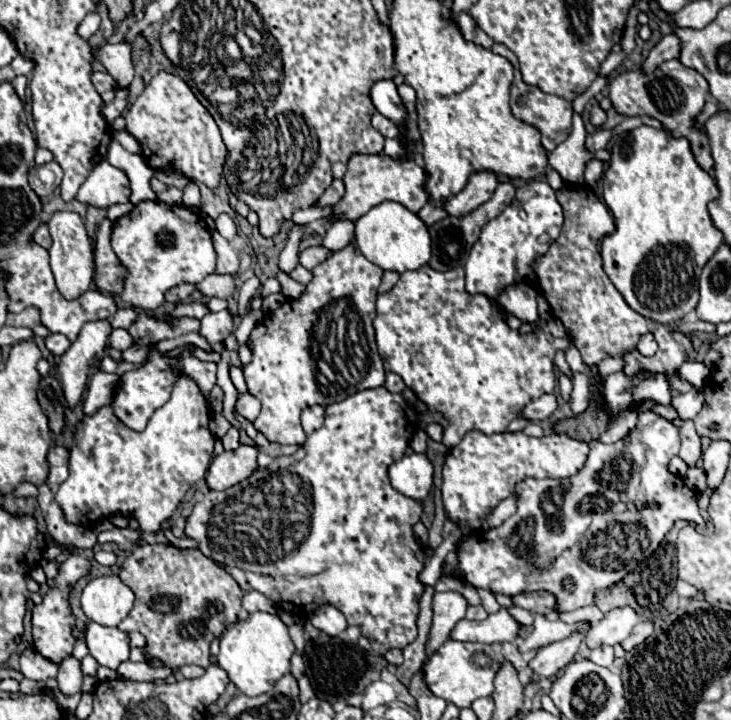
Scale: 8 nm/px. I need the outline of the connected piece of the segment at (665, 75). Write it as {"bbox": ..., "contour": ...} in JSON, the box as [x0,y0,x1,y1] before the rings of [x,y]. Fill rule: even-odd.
{"bbox":[611,60,714,172],"contour":[[[679,60],[663,62],[653,74],[641,74],[639,70],[625,72],[611,80],[611,102],[615,110],[623,116],[651,116],[663,124],[663,128],[677,138],[687,138],[697,164],[705,172],[713,172],[714,160],[711,155],[709,136],[703,128],[697,128],[697,114],[705,106],[705,96],[709,94],[707,80],[693,68],[683,66]]]}

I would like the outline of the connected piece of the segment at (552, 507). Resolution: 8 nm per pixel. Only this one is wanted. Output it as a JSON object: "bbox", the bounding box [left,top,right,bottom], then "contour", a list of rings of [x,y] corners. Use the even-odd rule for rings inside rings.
{"bbox":[455,410,705,612],"contour":[[[649,410],[643,412],[635,430],[625,440],[605,446],[605,452],[601,452],[599,446],[591,446],[587,464],[579,474],[561,482],[551,482],[549,478],[527,478],[517,484],[517,512],[499,528],[491,528],[487,532],[483,530],[479,536],[471,534],[463,544],[459,544],[455,572],[475,588],[485,588],[489,592],[505,596],[547,590],[555,594],[559,612],[573,612],[575,608],[593,604],[597,592],[621,582],[629,572],[637,568],[637,564],[649,558],[677,520],[705,526],[705,520],[701,518],[697,508],[697,494],[685,486],[683,478],[677,478],[667,470],[669,460],[677,452],[679,430],[665,418]],[[567,578],[573,580],[571,592],[563,590],[563,580]]]}

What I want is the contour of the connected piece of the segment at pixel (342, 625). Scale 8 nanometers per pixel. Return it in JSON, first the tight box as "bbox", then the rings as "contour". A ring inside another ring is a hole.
{"bbox":[311,604,347,636],"contour":[[[325,604],[319,610],[315,610],[311,616],[311,624],[329,636],[337,636],[337,634],[345,632],[345,628],[347,628],[345,616],[331,604]]]}

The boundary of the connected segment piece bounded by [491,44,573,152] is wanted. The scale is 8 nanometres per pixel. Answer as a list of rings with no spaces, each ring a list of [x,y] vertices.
[[[493,44],[491,50],[495,54],[499,54],[499,56],[505,56],[515,68],[515,78],[513,78],[513,84],[511,84],[511,110],[513,110],[515,118],[535,126],[541,132],[543,148],[547,152],[553,152],[553,148],[557,148],[557,144],[561,144],[565,140],[565,136],[569,136],[569,132],[571,132],[571,118],[573,118],[571,102],[567,102],[567,100],[563,100],[559,96],[553,96],[553,94],[545,94],[539,88],[533,88],[533,86],[525,84],[523,78],[521,78],[521,72],[519,72],[517,56],[509,48],[505,48],[503,44]]]

